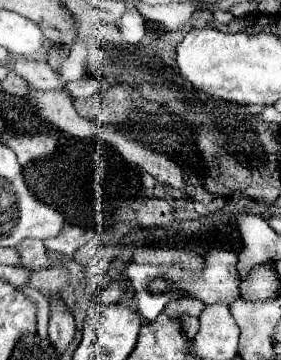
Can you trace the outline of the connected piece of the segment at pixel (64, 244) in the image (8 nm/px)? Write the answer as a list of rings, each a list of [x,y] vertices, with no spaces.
[[[63,225],[63,231],[51,239],[45,239],[43,245],[49,251],[57,251],[63,255],[73,255],[81,245],[89,243],[95,237],[95,231],[85,229],[85,227],[73,227],[73,225]]]

